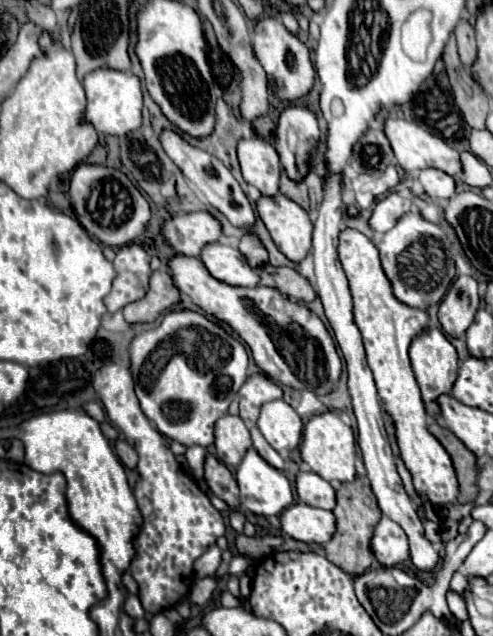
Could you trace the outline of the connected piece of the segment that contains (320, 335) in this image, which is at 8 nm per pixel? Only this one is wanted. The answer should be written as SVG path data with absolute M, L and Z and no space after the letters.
M174 254L168 260L174 286L192 298L204 312L228 322L248 344L256 364L278 384L296 390L310 390L318 396L328 394L340 378L342 364L334 340L324 322L308 310L306 304L286 298L280 290L270 286L240 288L216 280L200 258Z

